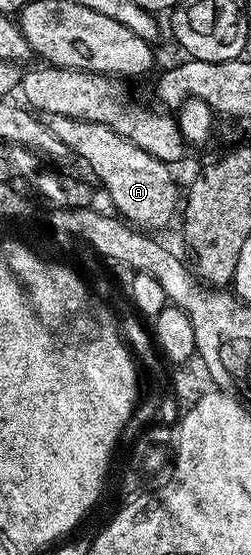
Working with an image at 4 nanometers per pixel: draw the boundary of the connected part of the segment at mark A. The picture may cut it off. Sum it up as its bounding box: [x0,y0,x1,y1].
[37,111,180,232]

